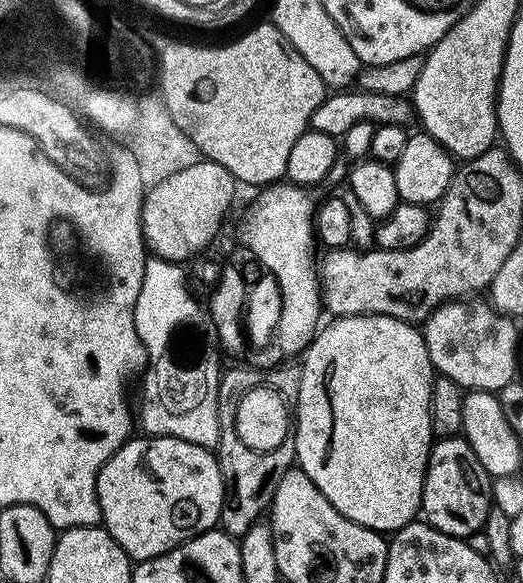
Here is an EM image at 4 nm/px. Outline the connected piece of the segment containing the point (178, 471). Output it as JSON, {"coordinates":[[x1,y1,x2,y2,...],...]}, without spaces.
{"coordinates":[[134,436,132,439,126,441,119,451,115,451,115,455,111,455,111,459,107,459,107,463,102,467,97,476,97,502,101,508,103,528,112,535,115,539,115,543,119,543,121,550,137,563,163,555,167,551,179,547,184,541,189,541,201,533,206,533,208,529,214,528,214,526,220,522,221,508,225,506,225,484,223,483,221,468,217,462,216,452,210,451,204,445,187,443,178,437,140,436,141,437]]}

